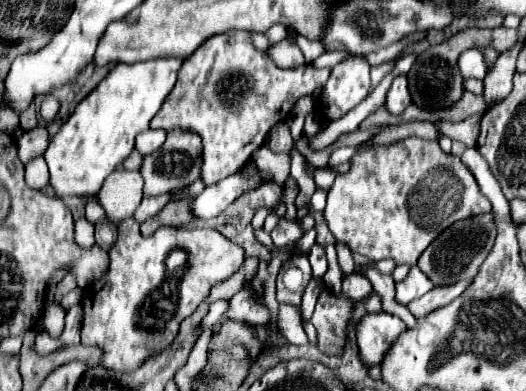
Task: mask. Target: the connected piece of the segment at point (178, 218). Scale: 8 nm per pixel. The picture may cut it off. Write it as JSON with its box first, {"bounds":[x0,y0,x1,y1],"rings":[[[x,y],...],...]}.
{"bounds":[140,199,192,237],"rings":[[[172,199],[168,201],[160,213],[156,213],[154,217],[146,219],[140,225],[140,233],[144,237],[150,237],[158,227],[162,225],[172,225],[172,227],[182,227],[184,223],[192,221],[192,213],[190,213],[190,201],[192,199]]]}

